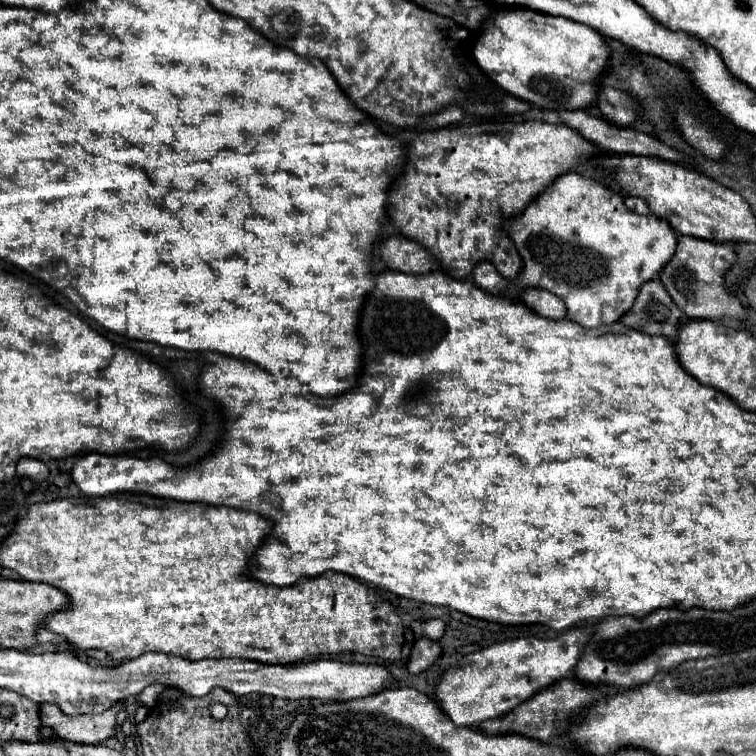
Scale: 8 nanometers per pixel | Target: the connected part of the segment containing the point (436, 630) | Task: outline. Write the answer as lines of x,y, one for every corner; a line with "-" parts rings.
426,620
426,622
412,622
410,624
416,638
428,638
428,640
440,640
444,634
444,622
442,620

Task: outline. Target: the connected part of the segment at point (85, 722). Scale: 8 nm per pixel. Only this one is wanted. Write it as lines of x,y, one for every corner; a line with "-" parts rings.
120,702
102,714
64,714
56,704
40,704
40,722
54,730
54,736
70,742
98,744
116,738
116,712

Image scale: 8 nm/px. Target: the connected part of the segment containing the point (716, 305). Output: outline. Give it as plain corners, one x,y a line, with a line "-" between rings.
680,236
676,252
672,260
660,270
660,282
666,286
666,292
672,296
676,306
688,316
688,318
706,318
706,320
718,320
718,318
744,318
744,308
740,300
734,296
734,292
724,286
722,274
724,270
734,262
734,248
726,242
710,242
694,236

